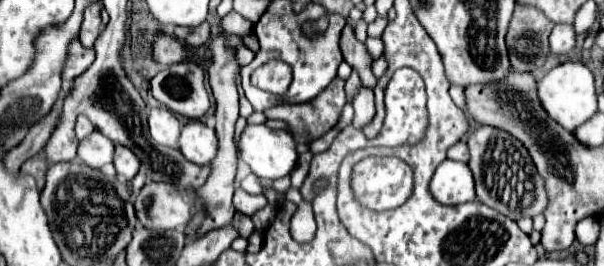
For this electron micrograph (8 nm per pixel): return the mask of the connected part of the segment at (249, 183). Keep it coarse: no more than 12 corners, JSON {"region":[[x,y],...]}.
{"region":[[248,174],[240,188],[248,194],[262,194],[262,184],[254,174]]}

